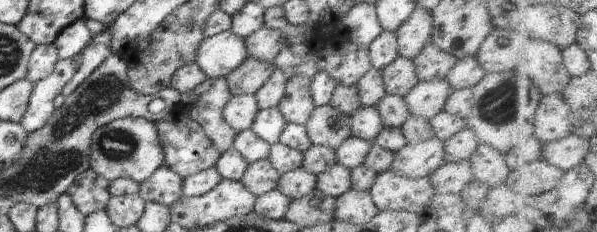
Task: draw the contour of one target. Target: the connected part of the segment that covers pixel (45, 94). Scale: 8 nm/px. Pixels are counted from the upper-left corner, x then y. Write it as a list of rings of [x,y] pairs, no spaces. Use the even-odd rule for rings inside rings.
[[[79,56],[59,59],[51,74],[34,84],[27,111],[20,121],[28,134],[40,130],[51,119],[55,110],[53,101],[72,80],[79,62]]]

